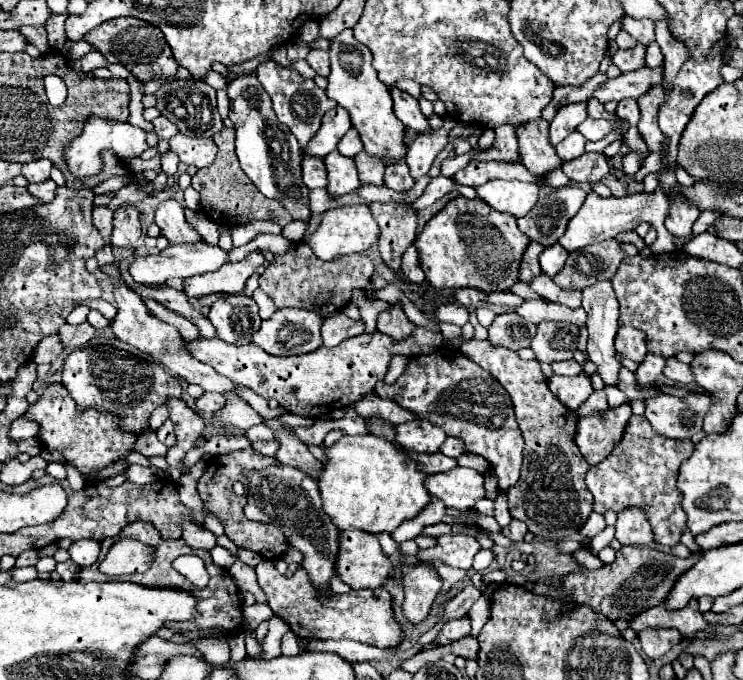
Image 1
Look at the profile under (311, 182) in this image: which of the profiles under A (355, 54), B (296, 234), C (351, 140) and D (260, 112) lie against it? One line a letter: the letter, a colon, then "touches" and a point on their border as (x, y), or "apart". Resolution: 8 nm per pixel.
A: apart
B: apart
C: apart
D: touches (301, 174)

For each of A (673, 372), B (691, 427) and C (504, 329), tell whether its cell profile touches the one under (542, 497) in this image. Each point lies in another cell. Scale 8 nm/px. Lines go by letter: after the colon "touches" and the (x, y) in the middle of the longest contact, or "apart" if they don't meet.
A: apart
B: apart
C: touches (501, 346)

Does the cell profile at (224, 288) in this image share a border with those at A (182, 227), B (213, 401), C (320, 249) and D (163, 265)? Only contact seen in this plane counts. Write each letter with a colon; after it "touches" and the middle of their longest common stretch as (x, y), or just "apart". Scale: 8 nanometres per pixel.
A: apart
B: apart
C: apart
D: touches (205, 273)

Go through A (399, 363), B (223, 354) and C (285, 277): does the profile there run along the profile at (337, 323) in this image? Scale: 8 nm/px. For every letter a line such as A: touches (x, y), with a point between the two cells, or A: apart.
A: apart
B: touches (342, 341)
C: touches (333, 314)

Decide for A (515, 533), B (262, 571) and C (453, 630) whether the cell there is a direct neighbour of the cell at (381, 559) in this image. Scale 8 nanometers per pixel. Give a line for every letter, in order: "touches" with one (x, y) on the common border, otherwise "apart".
A: apart
B: touches (367, 588)
C: apart

